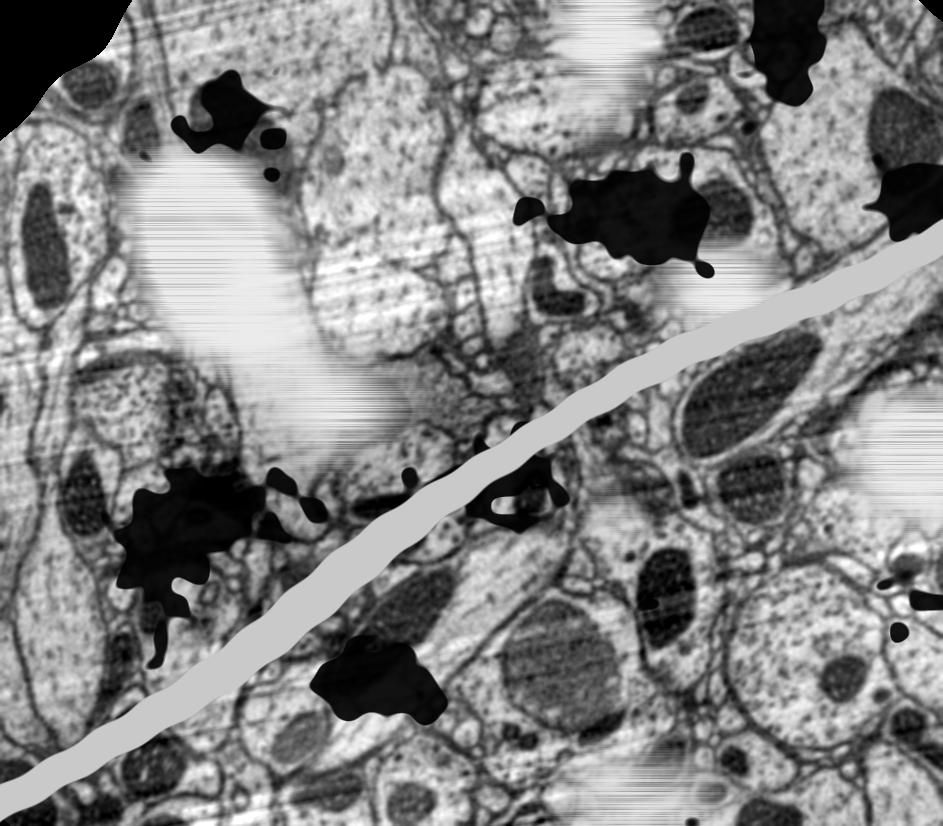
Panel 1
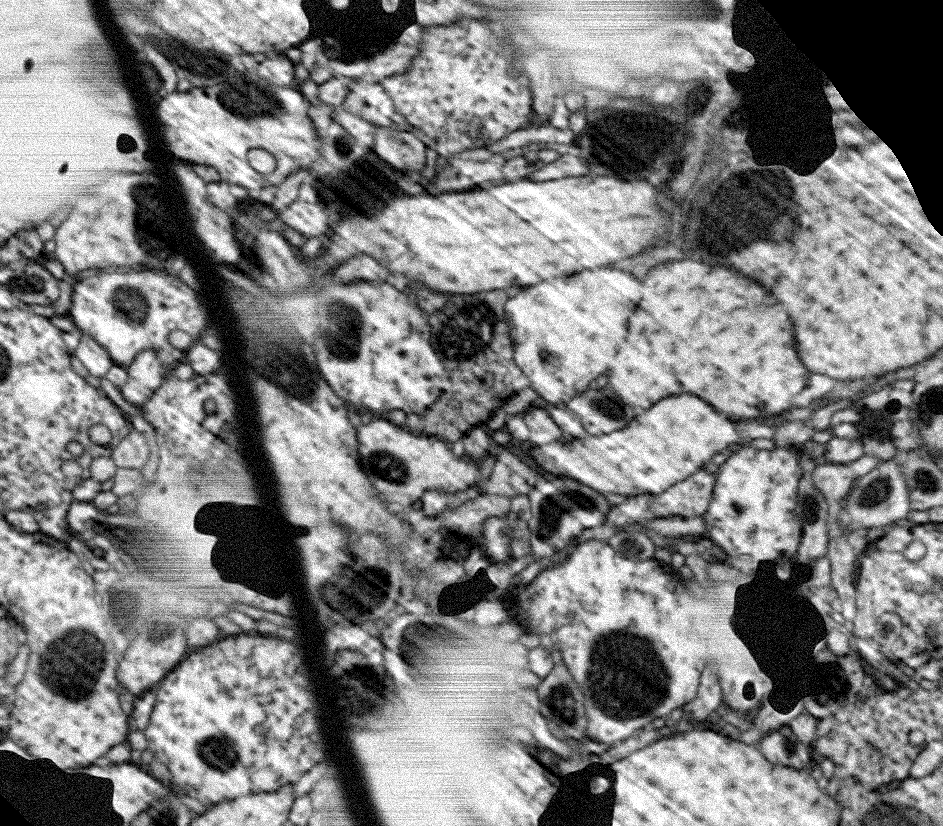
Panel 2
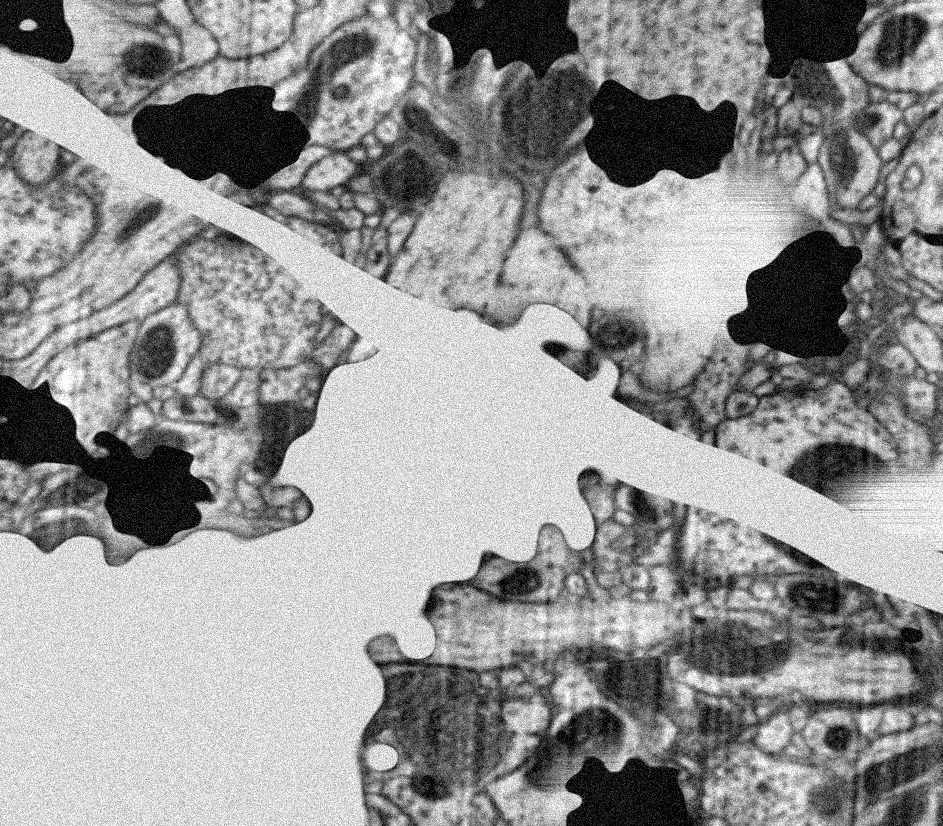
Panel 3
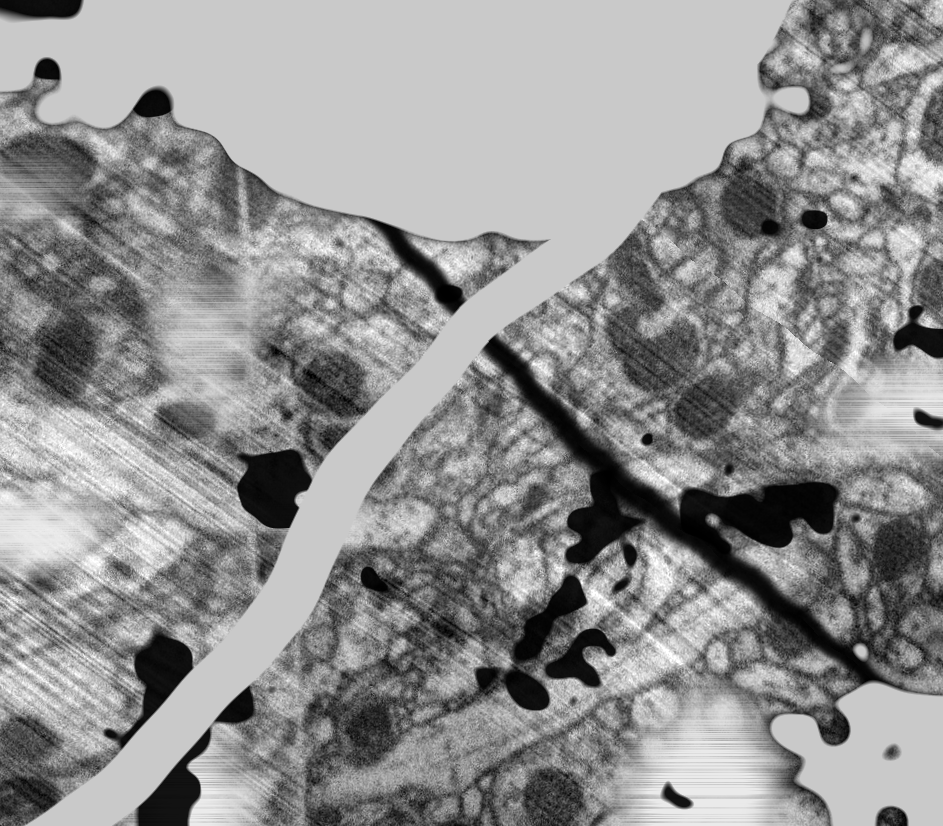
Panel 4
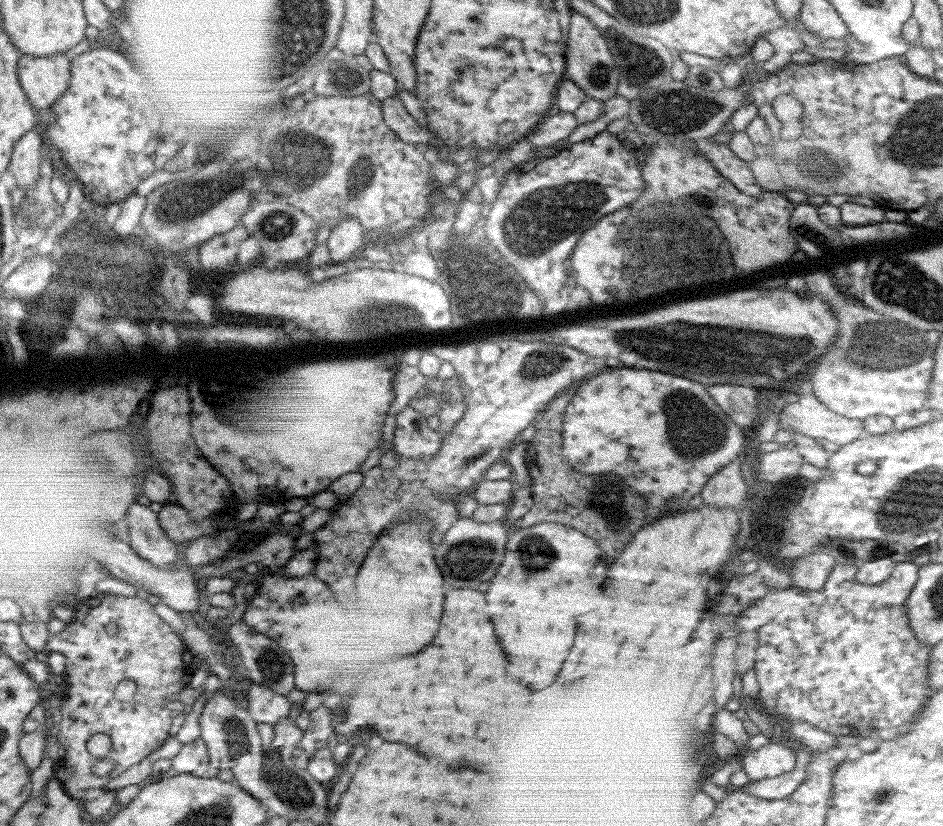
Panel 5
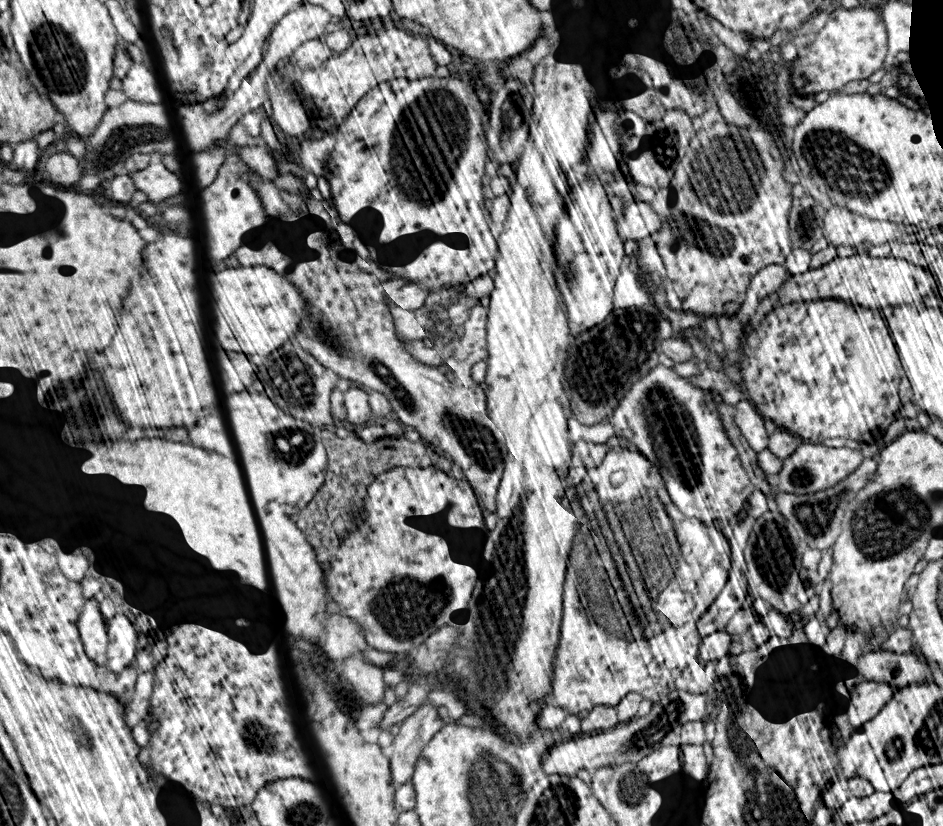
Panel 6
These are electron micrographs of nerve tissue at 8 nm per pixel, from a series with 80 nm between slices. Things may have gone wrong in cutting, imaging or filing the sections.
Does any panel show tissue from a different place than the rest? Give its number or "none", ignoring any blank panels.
4

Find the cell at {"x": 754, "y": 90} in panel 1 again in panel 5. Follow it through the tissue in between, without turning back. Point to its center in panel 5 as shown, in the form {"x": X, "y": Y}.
{"x": 117, "y": 498}

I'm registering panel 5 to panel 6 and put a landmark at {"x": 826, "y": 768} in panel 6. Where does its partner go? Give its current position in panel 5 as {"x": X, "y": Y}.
{"x": 890, "y": 69}

